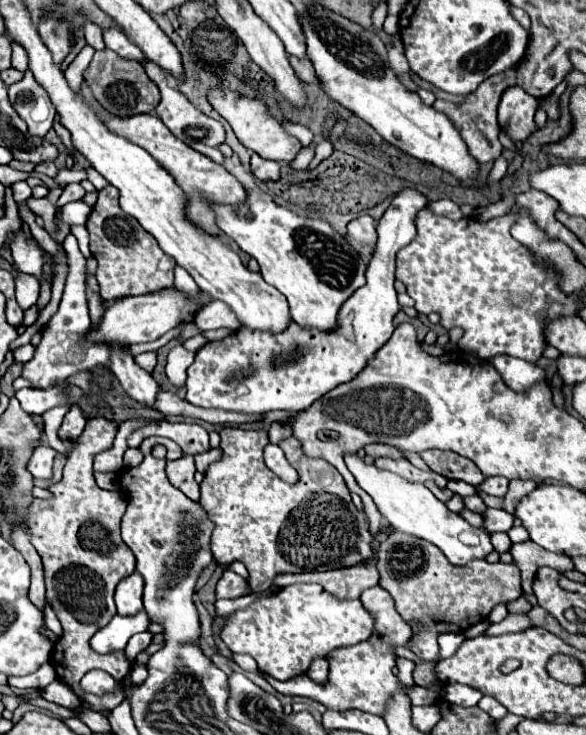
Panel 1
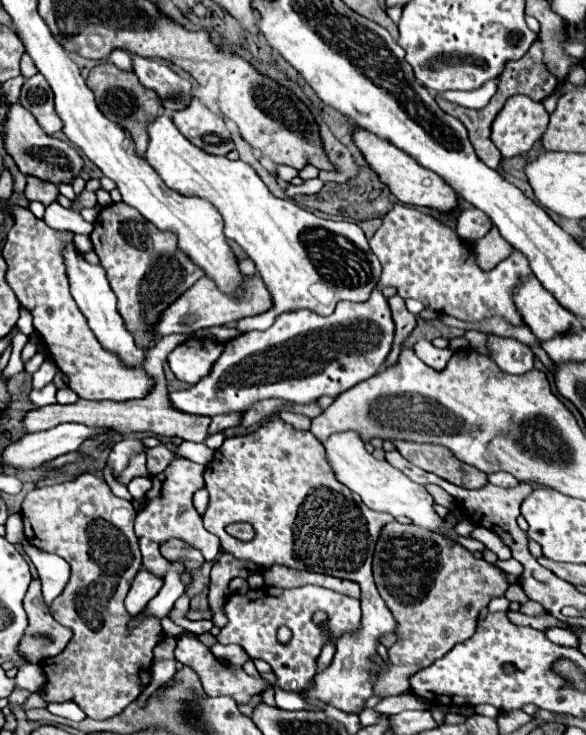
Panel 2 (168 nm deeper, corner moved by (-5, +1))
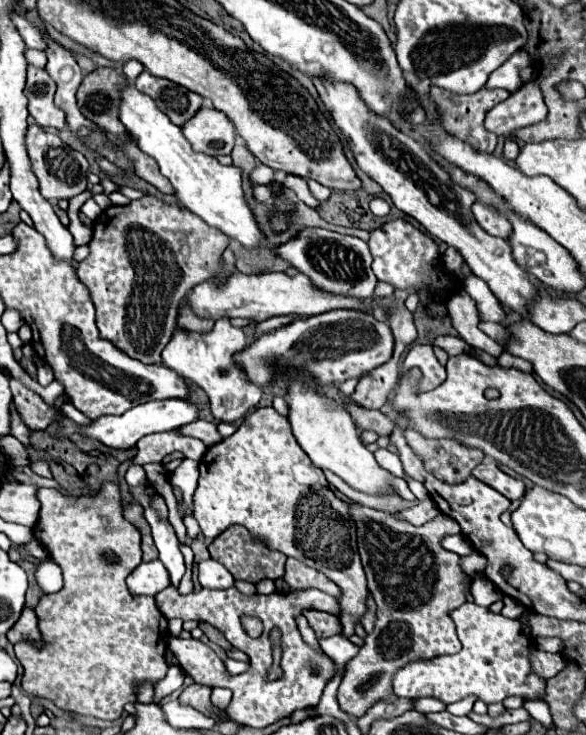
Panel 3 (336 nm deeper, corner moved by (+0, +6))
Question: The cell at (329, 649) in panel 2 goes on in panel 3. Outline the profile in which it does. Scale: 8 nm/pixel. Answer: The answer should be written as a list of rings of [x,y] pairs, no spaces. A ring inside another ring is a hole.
[[[303,611],[303,615],[307,617],[307,621],[313,627],[317,637],[341,635],[343,625],[339,623],[337,615],[331,615],[331,613],[325,613],[325,611]]]

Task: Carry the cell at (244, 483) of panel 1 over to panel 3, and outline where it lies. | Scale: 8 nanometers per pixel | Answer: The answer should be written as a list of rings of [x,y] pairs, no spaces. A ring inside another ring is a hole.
[[[273,407],[255,409],[245,417],[241,427],[221,443],[207,449],[199,463],[199,487],[193,493],[193,517],[201,527],[201,533],[207,539],[215,539],[231,525],[243,525],[249,529],[253,537],[259,537],[269,543],[269,547],[285,553],[287,557],[295,557],[301,563],[315,567],[323,575],[327,575],[337,587],[341,595],[337,597],[343,615],[339,616],[343,623],[343,637],[351,637],[355,631],[355,623],[365,613],[365,597],[367,583],[363,565],[357,553],[357,531],[355,523],[349,515],[349,503],[337,499],[329,491],[329,483],[319,467],[311,463],[305,451],[299,447],[297,439],[291,433],[291,425],[287,417],[279,415]]]

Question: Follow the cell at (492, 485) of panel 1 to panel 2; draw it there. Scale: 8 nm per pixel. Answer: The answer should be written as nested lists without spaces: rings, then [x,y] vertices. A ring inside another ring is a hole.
[[[494,472],[488,476],[488,482],[494,486],[500,486],[500,488],[512,488],[518,484],[518,480],[508,472]]]

